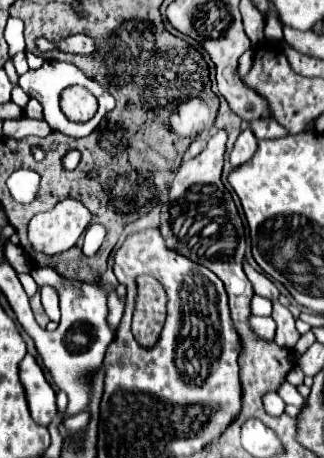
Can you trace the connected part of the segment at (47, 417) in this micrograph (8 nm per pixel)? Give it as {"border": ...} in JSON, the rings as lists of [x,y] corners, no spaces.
{"border":[[[28,353],[19,366],[19,376],[24,389],[26,389],[26,401],[28,409],[32,413],[32,419],[40,425],[48,425],[56,415],[56,393],[50,387],[50,383],[44,377],[44,371],[36,363],[36,359]]]}

